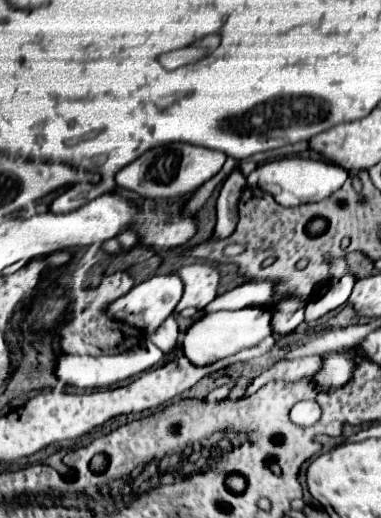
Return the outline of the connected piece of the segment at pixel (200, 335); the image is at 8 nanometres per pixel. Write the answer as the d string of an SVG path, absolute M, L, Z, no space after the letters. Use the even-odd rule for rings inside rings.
M246 307L238 311L220 311L220 313L208 313L202 319L198 319L186 333L182 341L182 353L184 357L194 363L196 367L204 367L210 363L216 363L224 357L230 357L244 347L252 347L264 339L264 327L268 327L268 335L272 335L270 325L270 313L262 307Z

